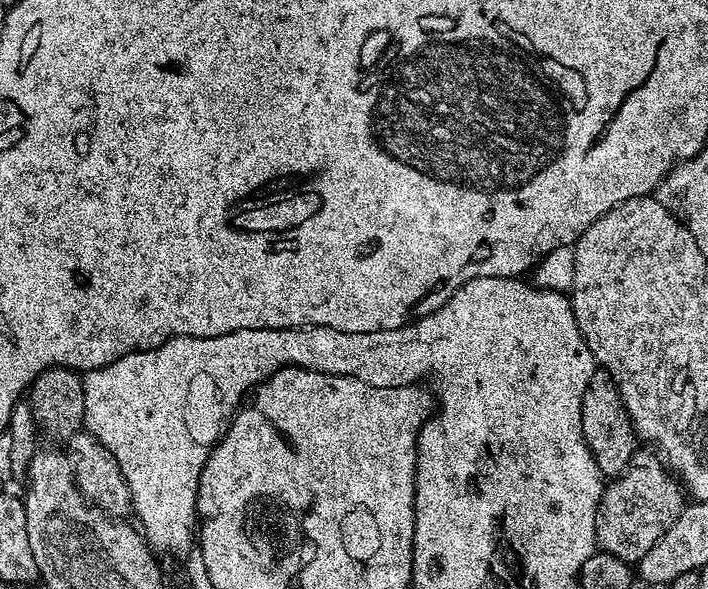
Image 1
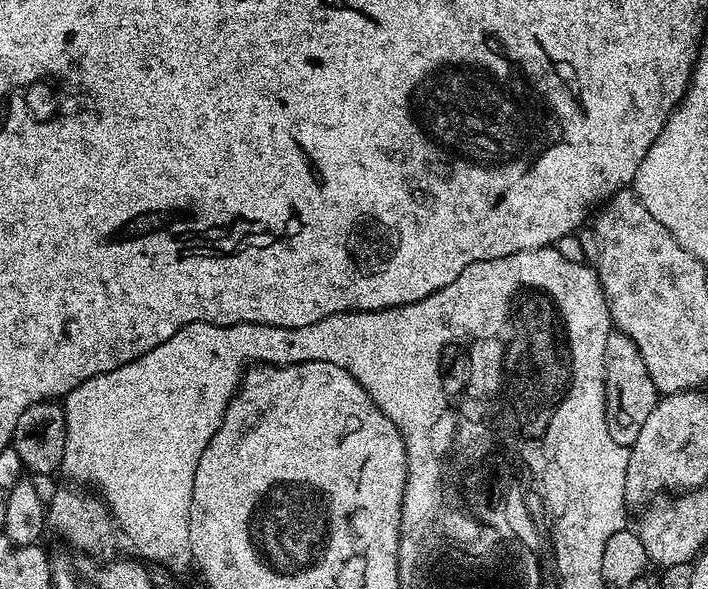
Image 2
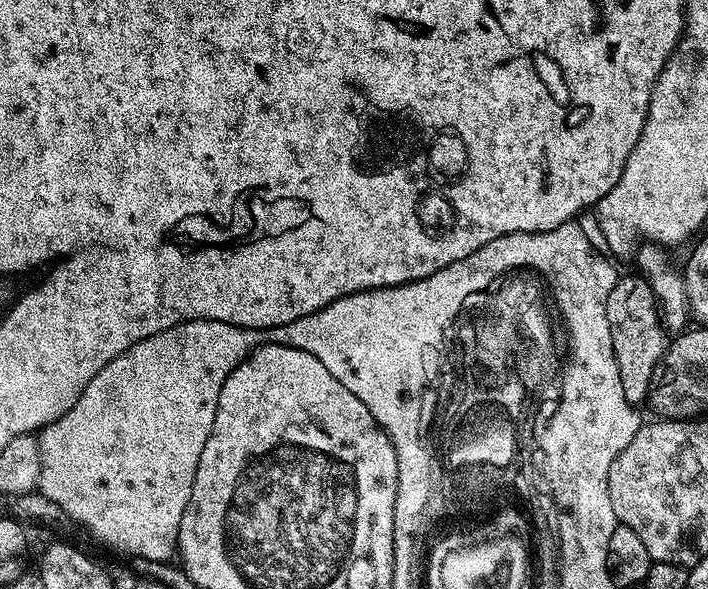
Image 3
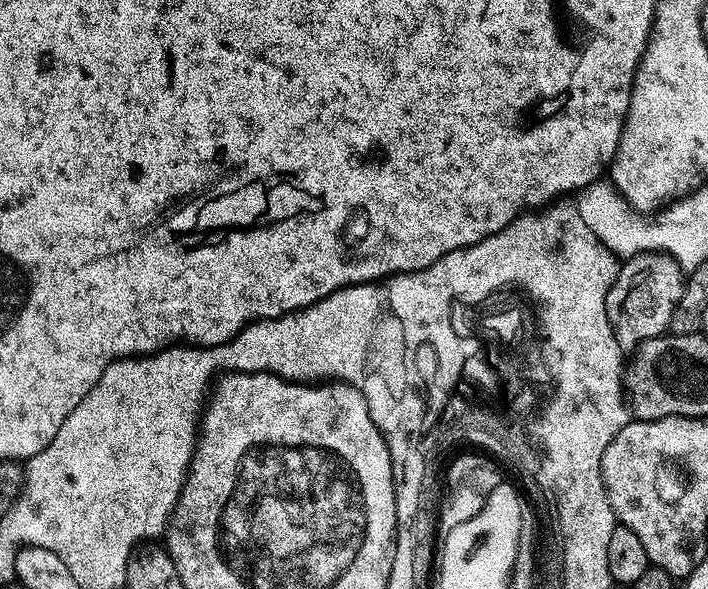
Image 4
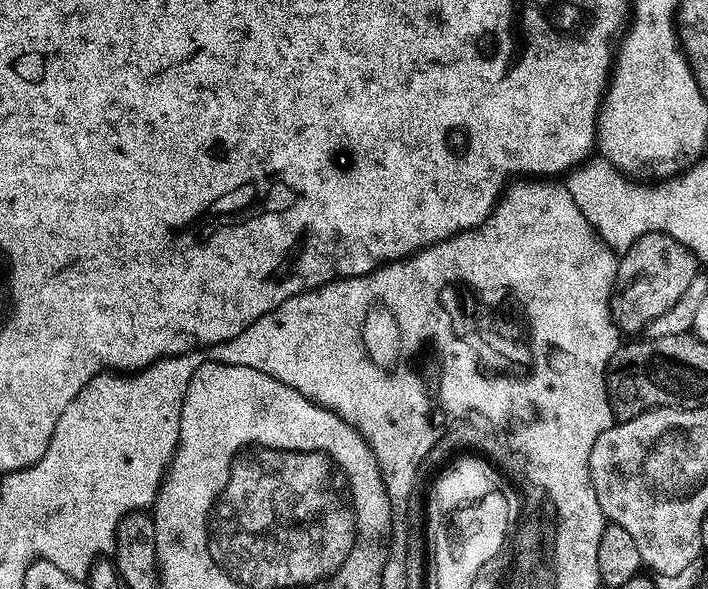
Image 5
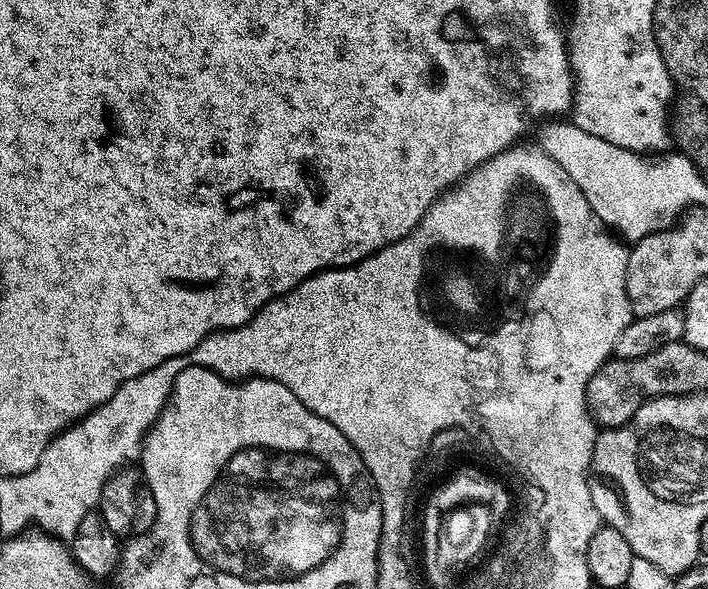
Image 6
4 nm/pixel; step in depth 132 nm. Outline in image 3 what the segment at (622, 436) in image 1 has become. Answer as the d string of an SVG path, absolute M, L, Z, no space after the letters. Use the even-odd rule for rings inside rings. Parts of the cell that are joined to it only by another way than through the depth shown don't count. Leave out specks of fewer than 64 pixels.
M621 275L614 290L610 290L606 302L606 322L610 326L614 358L618 362L618 378L622 378L622 394L626 394L633 406L640 406L647 401L654 366L658 366L664 353L666 332L662 327L660 309L652 288L643 275L635 275Z

